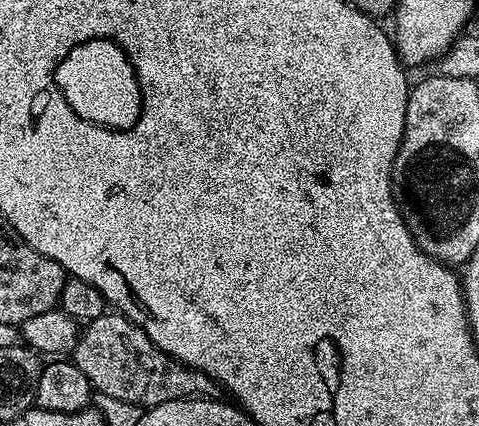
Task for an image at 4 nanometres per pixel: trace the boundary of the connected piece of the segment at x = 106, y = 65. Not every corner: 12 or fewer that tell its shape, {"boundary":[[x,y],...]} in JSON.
{"boundary":[[106,38],[75,44],[55,84],[78,116],[128,132],[134,66]]}

